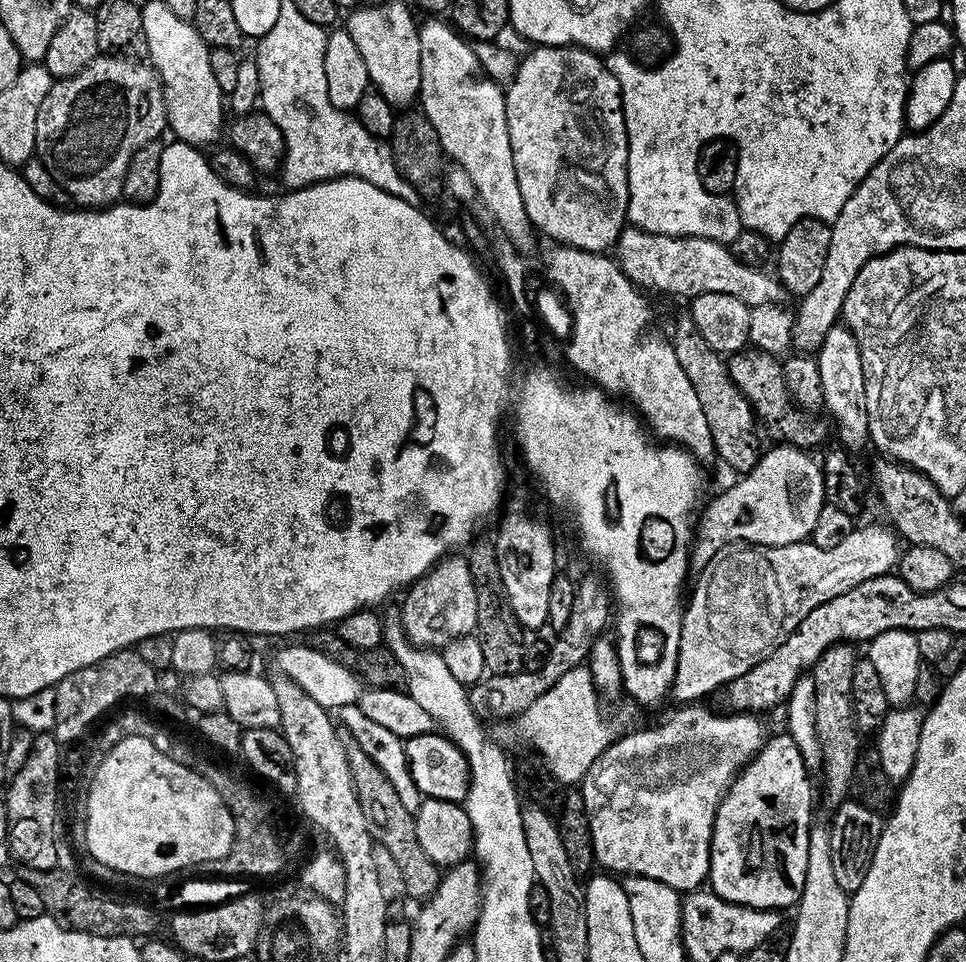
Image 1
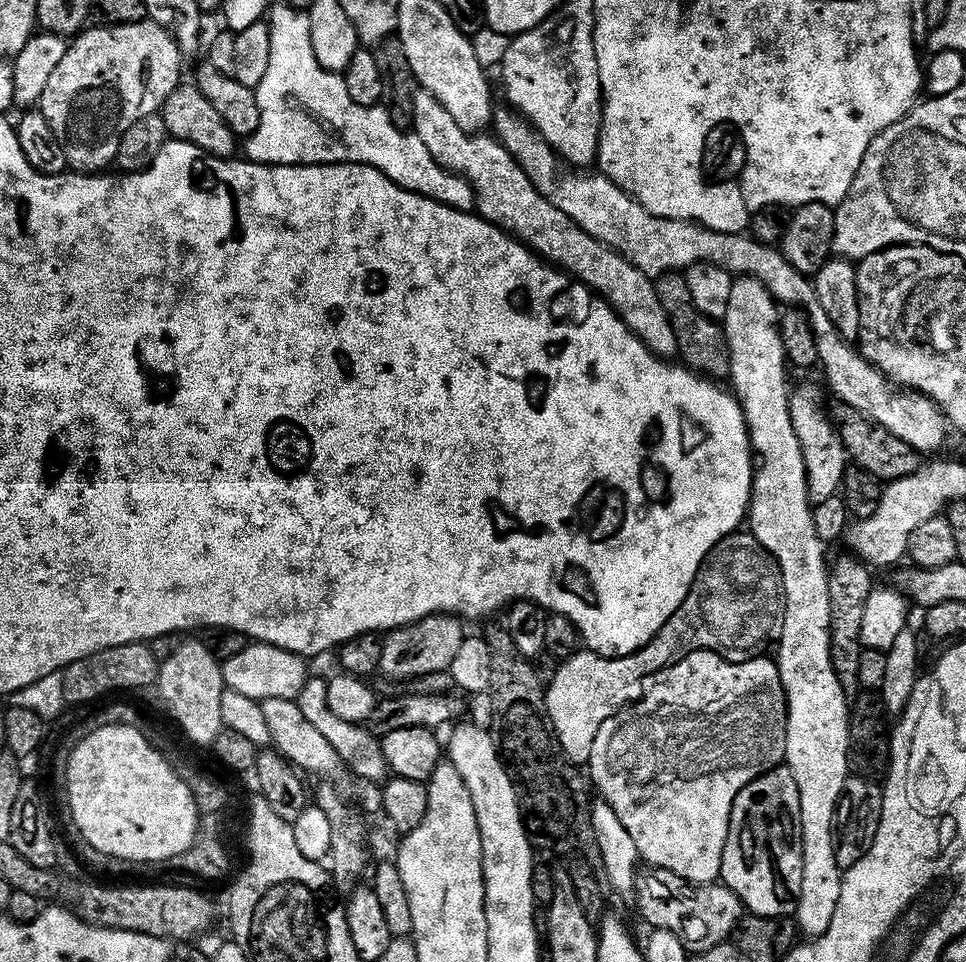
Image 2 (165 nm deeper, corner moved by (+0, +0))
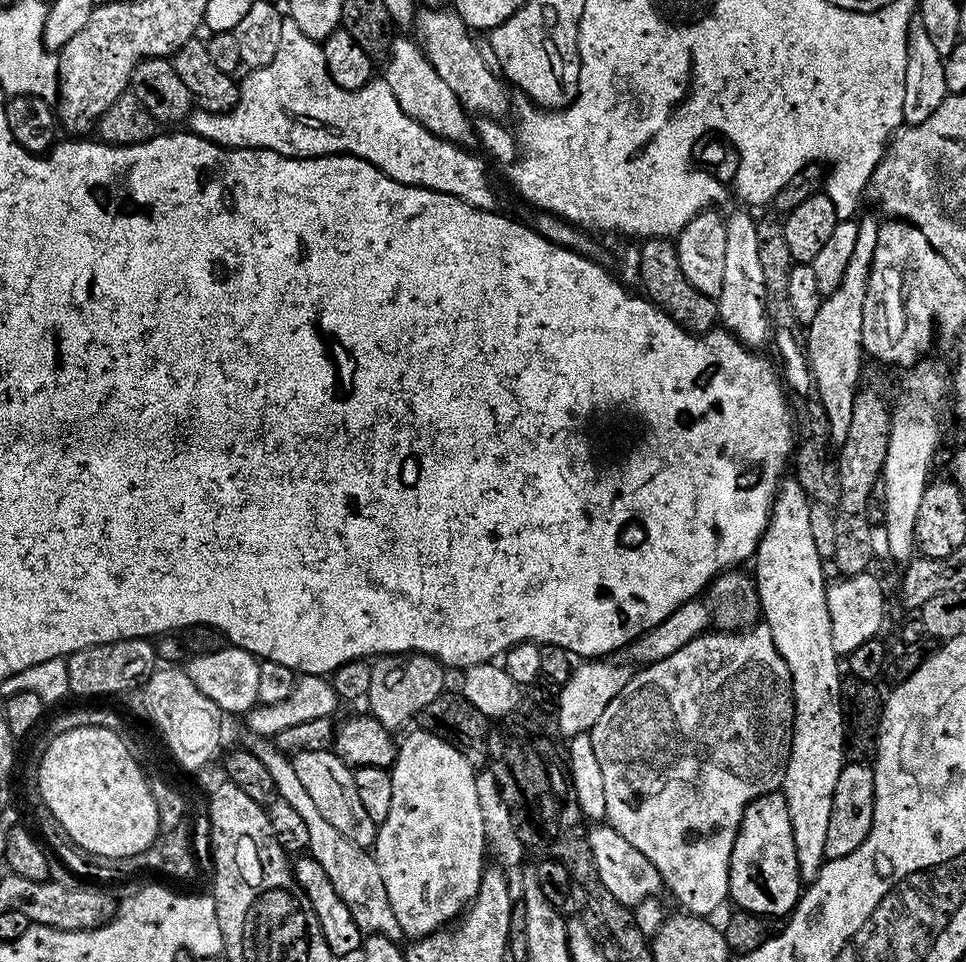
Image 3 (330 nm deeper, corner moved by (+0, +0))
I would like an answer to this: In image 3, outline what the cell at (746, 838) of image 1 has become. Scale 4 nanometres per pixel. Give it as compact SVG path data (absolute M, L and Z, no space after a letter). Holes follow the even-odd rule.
M783 791L760 796L744 812L730 862L730 896L736 908L756 916L791 917L800 903L802 881L794 846L794 826Z

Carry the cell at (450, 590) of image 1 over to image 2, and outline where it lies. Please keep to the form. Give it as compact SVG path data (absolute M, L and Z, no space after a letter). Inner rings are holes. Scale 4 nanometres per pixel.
M428 616L416 624L387 633L379 675L388 680L420 680L423 676L447 673L464 645L466 633L463 627L463 623L450 616Z

